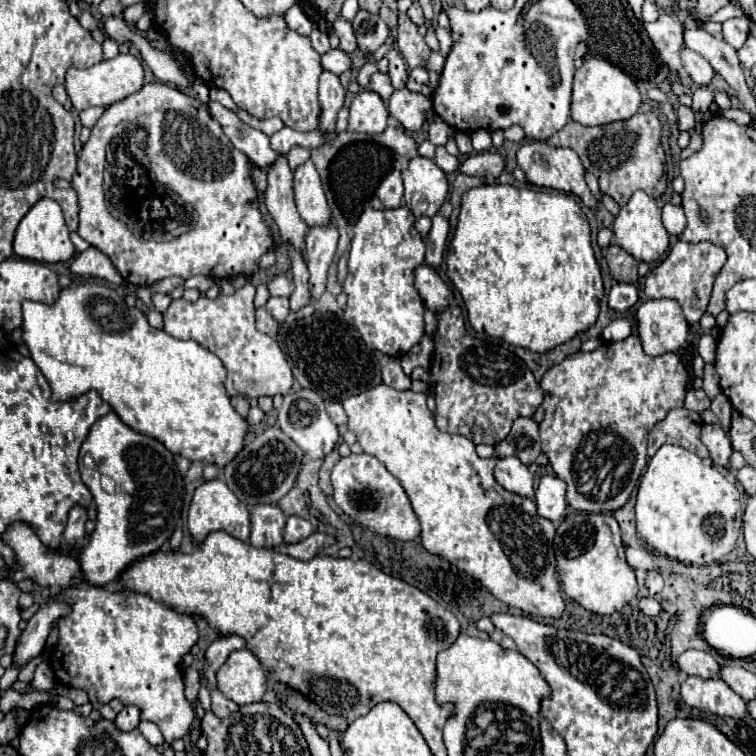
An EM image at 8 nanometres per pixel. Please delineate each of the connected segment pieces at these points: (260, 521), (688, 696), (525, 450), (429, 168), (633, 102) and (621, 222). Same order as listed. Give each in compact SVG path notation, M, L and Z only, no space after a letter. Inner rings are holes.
M256 505L250 511L250 545L254 547L276 547L282 545L282 533L286 525L286 515L278 505Z
M688 677L682 683L682 699L686 705L710 711L722 717L744 719L748 717L746 701L736 695L722 679Z
M530 417L514 421L508 437L496 445L496 457L518 457L524 465L532 465L540 453L538 423Z
M414 157L402 173L404 201L416 217L434 217L448 195L444 171L426 157Z
M590 57L574 75L572 91L572 119L582 125L604 125L612 121L630 119L640 107L640 91L636 83L618 67L610 65L600 57Z
M636 191L632 199L620 209L612 231L614 231L614 243L620 245L624 251L628 251L632 257L636 257L636 261L654 263L668 251L668 245L670 245L668 231L664 229L660 219L660 209L656 201L644 191Z

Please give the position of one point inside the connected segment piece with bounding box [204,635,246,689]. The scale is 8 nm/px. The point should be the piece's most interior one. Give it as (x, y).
(217, 653)

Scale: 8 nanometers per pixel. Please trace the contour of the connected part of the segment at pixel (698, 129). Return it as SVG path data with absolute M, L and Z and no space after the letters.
M696 121L694 133L692 133L692 137L690 137L690 143L688 143L686 149L682 149L682 157L690 157L690 155L696 153L700 147L702 147L702 123Z

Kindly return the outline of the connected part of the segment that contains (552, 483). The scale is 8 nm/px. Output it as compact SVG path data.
M544 475L536 489L538 513L550 521L562 521L566 509L566 485L562 479Z

